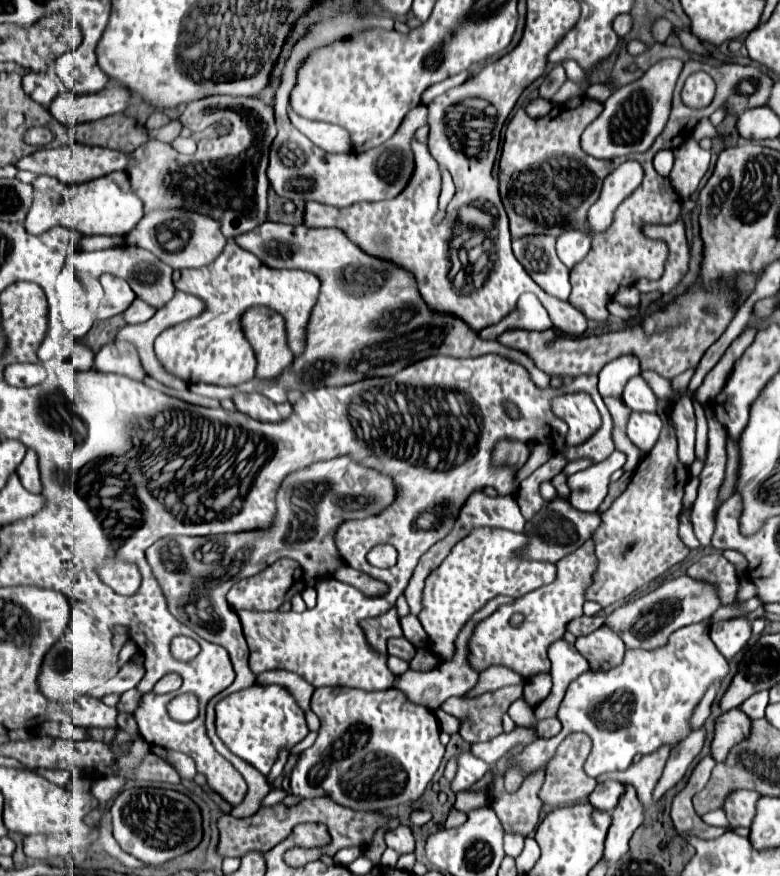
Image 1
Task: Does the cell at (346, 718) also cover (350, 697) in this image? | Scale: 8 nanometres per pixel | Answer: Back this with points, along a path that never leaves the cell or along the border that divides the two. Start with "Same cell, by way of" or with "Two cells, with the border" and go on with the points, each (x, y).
Same cell, by way of (342, 699)

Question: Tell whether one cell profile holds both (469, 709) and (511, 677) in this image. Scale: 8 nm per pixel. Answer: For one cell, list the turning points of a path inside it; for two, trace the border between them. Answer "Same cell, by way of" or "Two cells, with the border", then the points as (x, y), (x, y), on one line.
Two cells, with the border (463, 697), (465, 699), (470, 699), (475, 698), (476, 696), (481, 696), (486, 692), (503, 688), (504, 686), (523, 685)

